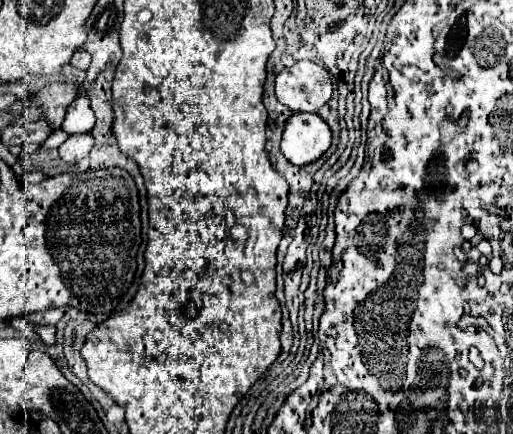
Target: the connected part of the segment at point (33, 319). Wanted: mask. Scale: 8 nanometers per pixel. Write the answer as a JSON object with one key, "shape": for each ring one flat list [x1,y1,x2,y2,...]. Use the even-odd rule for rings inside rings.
{"shape":[[52,309,52,311,44,311,44,313,36,313,30,315,27,321,32,325,56,325,64,315,64,309]]}

